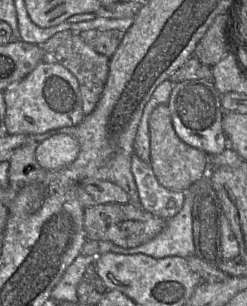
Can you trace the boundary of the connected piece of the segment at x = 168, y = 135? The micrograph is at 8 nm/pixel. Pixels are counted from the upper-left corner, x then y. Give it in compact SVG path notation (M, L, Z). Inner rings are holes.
M160 104L152 111L149 117L149 147L150 158L149 164L152 167L154 175L159 183L165 188L172 191L186 192L189 187L199 179L207 176L209 172L209 156L203 151L185 144L176 134L167 104Z

